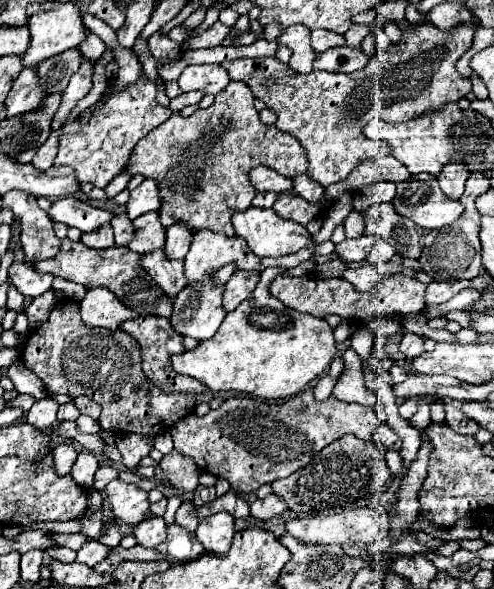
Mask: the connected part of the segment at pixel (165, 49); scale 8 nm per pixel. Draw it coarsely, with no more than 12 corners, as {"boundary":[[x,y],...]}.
{"boundary":[[161,31],[149,37],[155,59],[175,59],[181,47]]}

